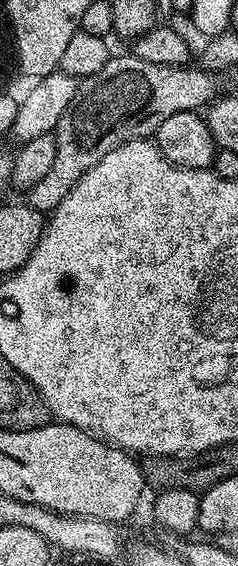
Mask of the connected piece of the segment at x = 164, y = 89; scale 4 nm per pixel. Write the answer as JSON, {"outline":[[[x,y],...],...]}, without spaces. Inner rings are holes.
{"outline":[[[132,55],[110,56],[109,61],[97,74],[84,78],[78,84],[77,94],[63,112],[55,130],[57,138],[55,163],[51,166],[51,171],[47,171],[47,175],[43,175],[43,179],[28,190],[27,203],[41,213],[46,215],[52,213],[53,208],[65,198],[67,191],[71,191],[71,187],[75,187],[77,180],[88,169],[95,167],[95,163],[99,163],[99,159],[103,159],[107,151],[115,151],[115,147],[128,141],[152,138],[156,134],[159,123],[175,115],[175,111],[201,111],[216,101],[219,96],[217,79],[219,77],[216,72],[205,72],[200,67],[174,67],[159,63],[143,63],[143,59]]]}

